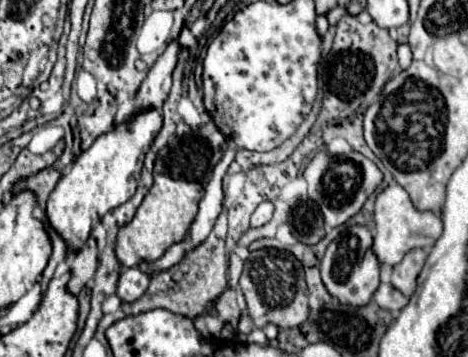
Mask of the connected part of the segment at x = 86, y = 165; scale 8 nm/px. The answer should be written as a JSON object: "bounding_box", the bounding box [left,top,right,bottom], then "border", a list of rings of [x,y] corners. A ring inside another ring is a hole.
{"bounding_box":[46,111,162,251],"border":[[[146,111],[144,115],[134,115],[128,123],[114,127],[92,143],[82,155],[76,157],[70,171],[58,181],[56,189],[50,193],[46,203],[46,217],[52,229],[64,239],[68,251],[78,251],[90,237],[90,231],[100,223],[100,219],[114,207],[126,203],[140,179],[144,155],[162,127],[160,111]]]}

